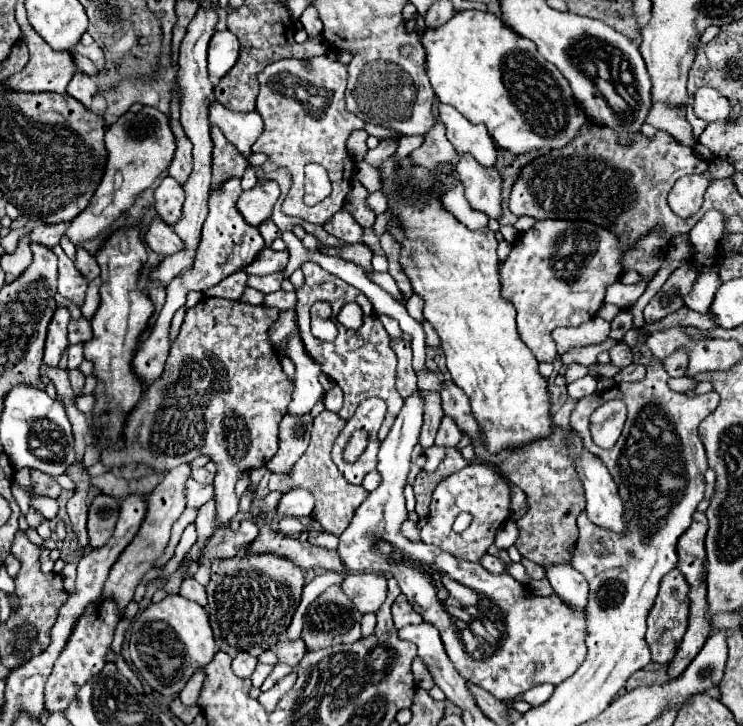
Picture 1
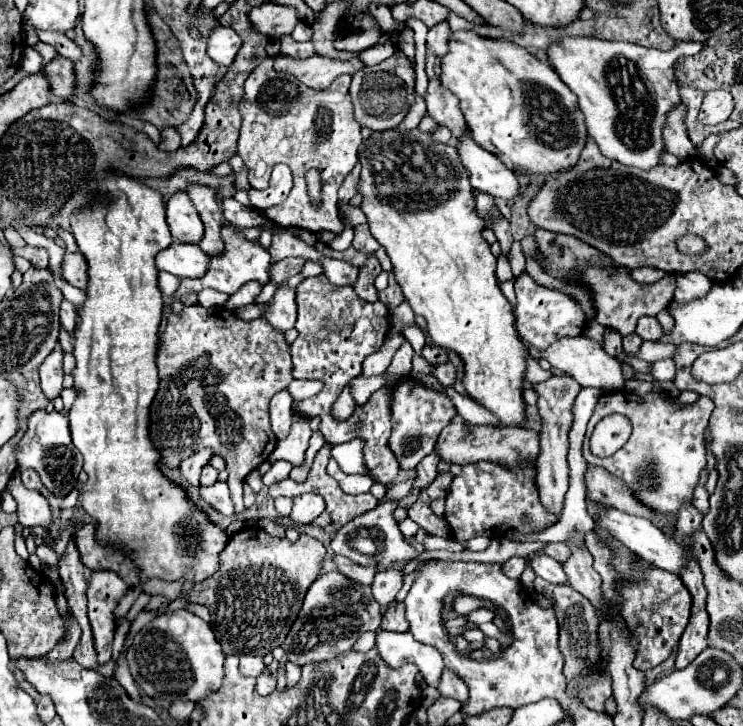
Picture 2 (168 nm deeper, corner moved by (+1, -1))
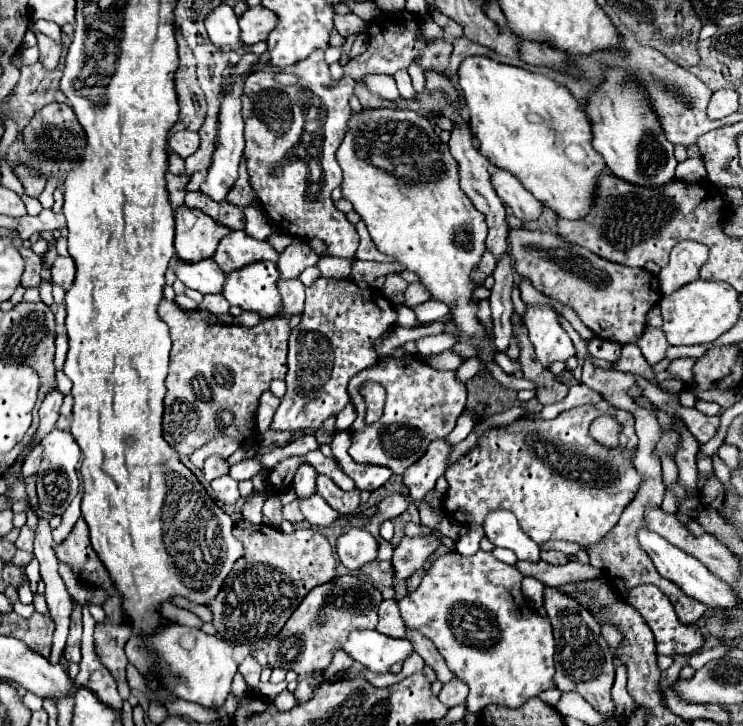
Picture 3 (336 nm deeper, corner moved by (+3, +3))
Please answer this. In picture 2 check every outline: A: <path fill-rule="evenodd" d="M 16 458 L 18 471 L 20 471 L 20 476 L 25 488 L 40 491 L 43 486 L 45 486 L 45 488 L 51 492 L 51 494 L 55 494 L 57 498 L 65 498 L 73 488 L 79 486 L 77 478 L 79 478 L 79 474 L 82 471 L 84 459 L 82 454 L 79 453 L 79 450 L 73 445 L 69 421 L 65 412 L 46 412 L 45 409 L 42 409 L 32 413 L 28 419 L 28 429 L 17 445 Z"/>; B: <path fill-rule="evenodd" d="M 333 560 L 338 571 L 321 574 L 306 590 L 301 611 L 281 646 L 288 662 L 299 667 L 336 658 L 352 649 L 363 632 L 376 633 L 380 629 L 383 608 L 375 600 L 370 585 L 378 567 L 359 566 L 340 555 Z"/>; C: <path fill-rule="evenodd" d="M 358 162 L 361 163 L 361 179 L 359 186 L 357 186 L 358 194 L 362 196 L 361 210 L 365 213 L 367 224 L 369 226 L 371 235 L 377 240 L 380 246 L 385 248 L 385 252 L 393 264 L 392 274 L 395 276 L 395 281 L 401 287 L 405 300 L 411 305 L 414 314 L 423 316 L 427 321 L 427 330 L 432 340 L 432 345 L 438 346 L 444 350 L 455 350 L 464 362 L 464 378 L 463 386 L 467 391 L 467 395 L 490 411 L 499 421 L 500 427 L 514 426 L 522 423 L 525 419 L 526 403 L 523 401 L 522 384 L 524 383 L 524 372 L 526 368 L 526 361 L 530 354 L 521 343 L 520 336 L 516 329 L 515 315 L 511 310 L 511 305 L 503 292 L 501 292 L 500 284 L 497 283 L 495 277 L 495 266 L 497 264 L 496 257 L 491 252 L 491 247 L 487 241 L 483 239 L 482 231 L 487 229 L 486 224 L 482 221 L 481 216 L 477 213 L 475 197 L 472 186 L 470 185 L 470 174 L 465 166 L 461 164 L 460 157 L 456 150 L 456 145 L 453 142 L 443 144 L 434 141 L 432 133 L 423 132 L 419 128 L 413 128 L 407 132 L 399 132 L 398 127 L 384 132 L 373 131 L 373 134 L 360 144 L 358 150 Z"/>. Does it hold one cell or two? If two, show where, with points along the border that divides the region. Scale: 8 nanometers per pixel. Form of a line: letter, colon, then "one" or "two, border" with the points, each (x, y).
A: two, border (20, 471), (25, 468), (33, 469), (44, 485)
B: two, border (338, 571), (357, 582), (369, 585)
C: one

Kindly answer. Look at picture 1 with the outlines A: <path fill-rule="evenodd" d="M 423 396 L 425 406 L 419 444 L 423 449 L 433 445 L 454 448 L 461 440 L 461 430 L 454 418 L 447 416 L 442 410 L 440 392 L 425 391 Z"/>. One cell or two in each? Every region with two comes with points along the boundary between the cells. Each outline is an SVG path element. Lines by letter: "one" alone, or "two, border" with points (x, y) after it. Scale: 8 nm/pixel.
A: two, border (444, 413), (441, 416), (435, 434), (435, 444)

